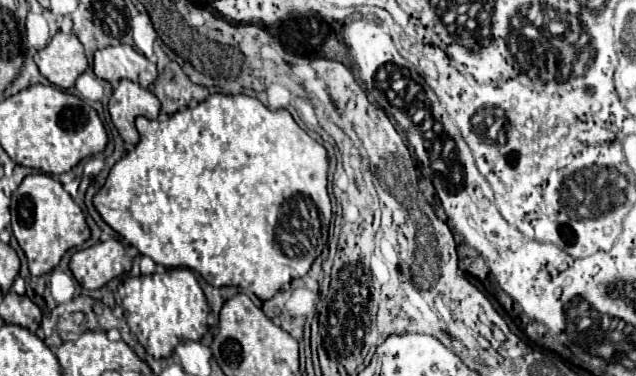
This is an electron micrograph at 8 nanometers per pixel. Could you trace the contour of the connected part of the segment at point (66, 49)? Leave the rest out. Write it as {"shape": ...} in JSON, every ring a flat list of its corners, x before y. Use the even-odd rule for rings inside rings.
{"shape":[[57,31,45,49,37,51,35,63,39,71,57,87,69,89,87,69,87,57,81,41,73,33]]}

